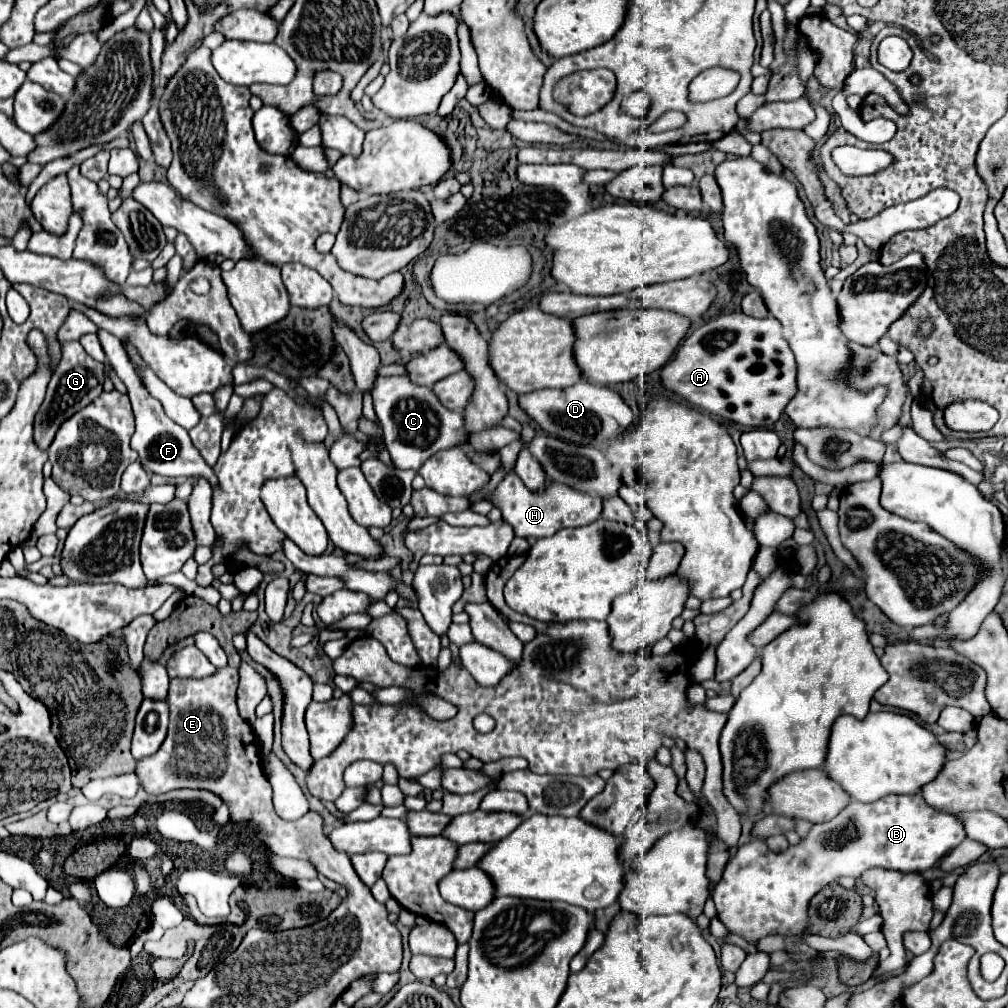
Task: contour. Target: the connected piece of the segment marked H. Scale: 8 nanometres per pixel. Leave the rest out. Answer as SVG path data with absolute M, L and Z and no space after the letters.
M515 471L507 473L507 477L499 483L499 487L489 495L495 503L495 507L501 509L503 521L507 521L517 537L523 539L543 539L559 529L565 527L583 527L601 517L603 503L597 497L591 497L587 493L571 491L571 487L563 487L561 483L549 483L549 489L535 495L533 491L527 491L523 487L523 481L515 475Z

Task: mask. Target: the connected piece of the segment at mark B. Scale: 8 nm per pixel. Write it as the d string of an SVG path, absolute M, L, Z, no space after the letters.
M885 795L875 803L851 801L835 819L813 825L805 839L781 853L773 853L765 841L737 847L711 897L725 927L751 943L773 933L803 935L807 903L837 877L857 879L869 867L925 871L965 837L959 817L927 807L921 795Z

